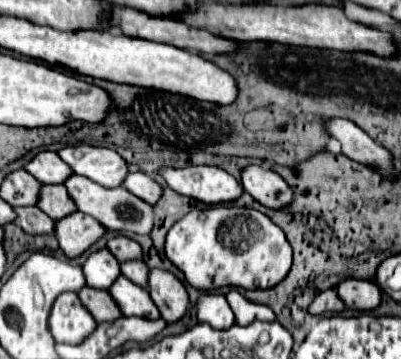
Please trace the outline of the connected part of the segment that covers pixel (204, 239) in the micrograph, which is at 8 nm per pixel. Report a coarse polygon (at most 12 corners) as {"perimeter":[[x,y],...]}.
{"perimeter":[[257,209],[185,213],[165,255],[201,291],[269,289],[291,269]]}

